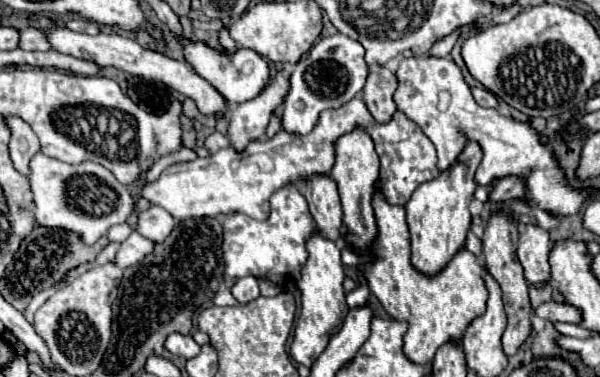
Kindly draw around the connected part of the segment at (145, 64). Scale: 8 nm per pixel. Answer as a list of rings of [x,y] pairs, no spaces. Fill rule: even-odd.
[[[51,27],[51,29],[45,29],[45,39],[51,43],[51,47],[59,53],[67,53],[67,55],[73,55],[73,57],[79,57],[79,59],[91,59],[95,61],[97,65],[101,67],[117,67],[121,71],[129,71],[133,75],[139,75],[139,77],[145,77],[149,81],[157,81],[157,83],[165,83],[167,87],[183,93],[183,95],[189,95],[199,111],[203,115],[217,115],[225,109],[225,101],[221,97],[221,93],[209,85],[203,77],[199,77],[197,73],[193,73],[193,69],[183,63],[183,61],[175,61],[175,59],[169,59],[165,57],[163,53],[157,53],[157,51],[149,51],[149,49],[143,49],[137,41],[129,39],[129,37],[121,37],[121,35],[109,35],[109,33],[99,33],[99,35],[87,35],[87,33],[75,33],[75,31],[69,31],[67,27]]]

